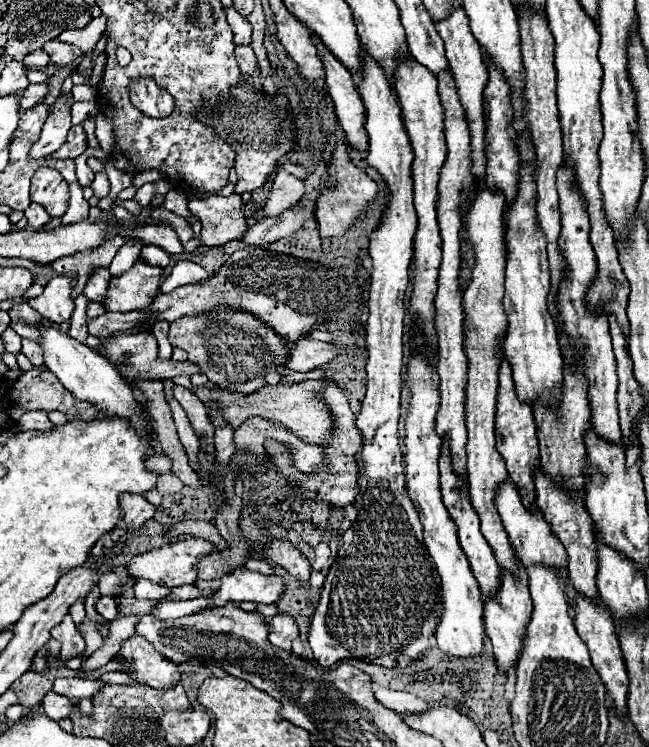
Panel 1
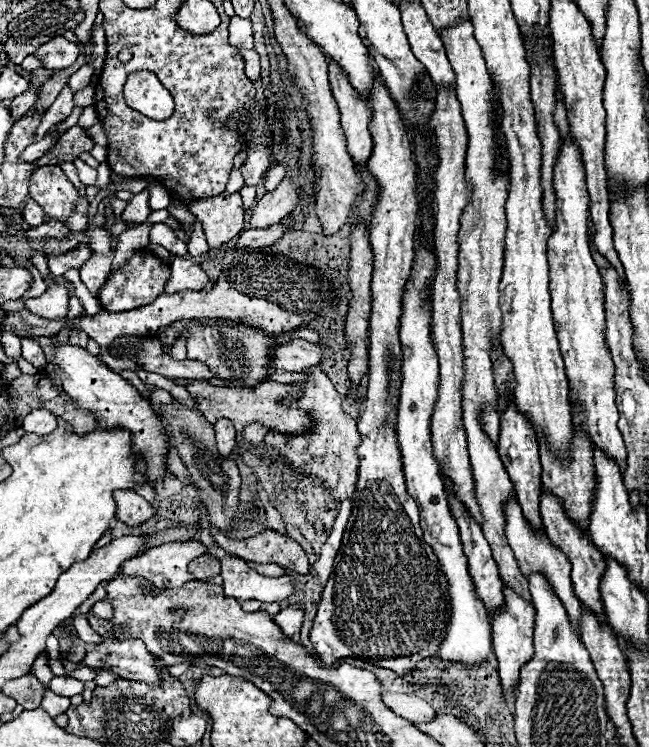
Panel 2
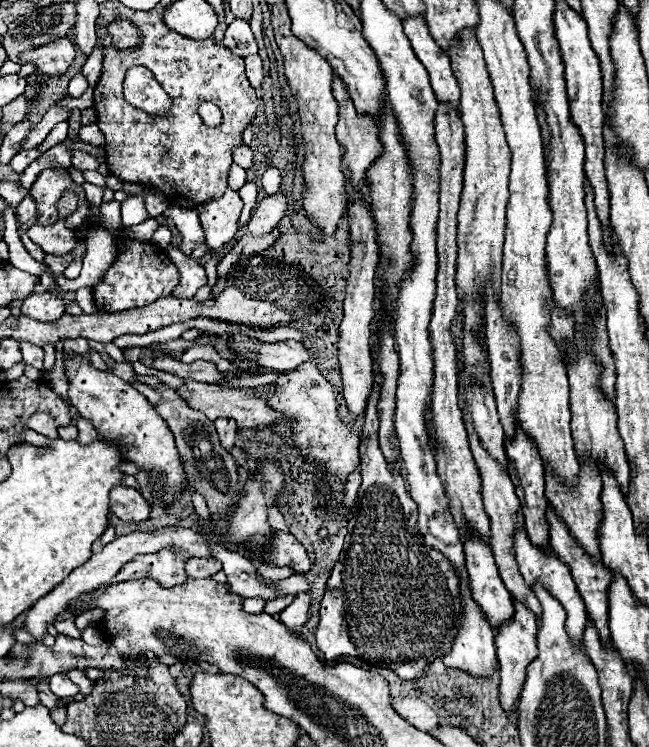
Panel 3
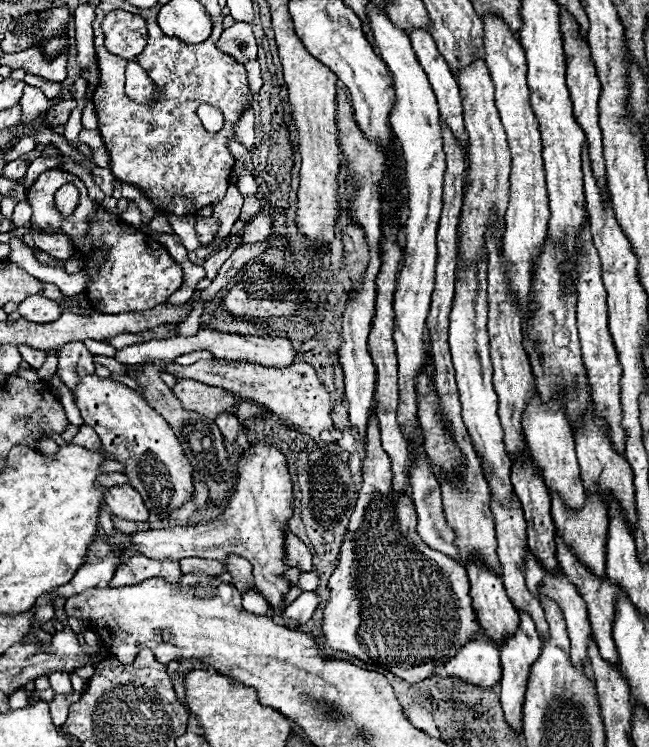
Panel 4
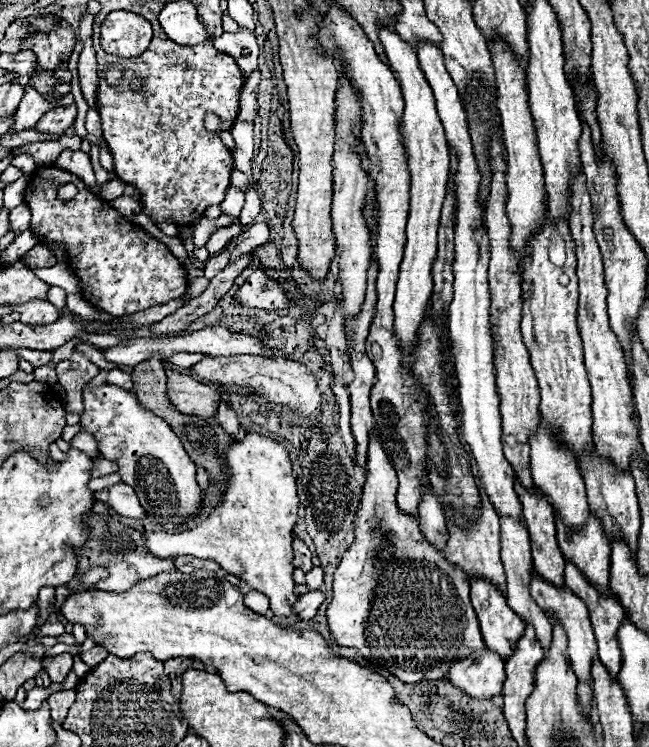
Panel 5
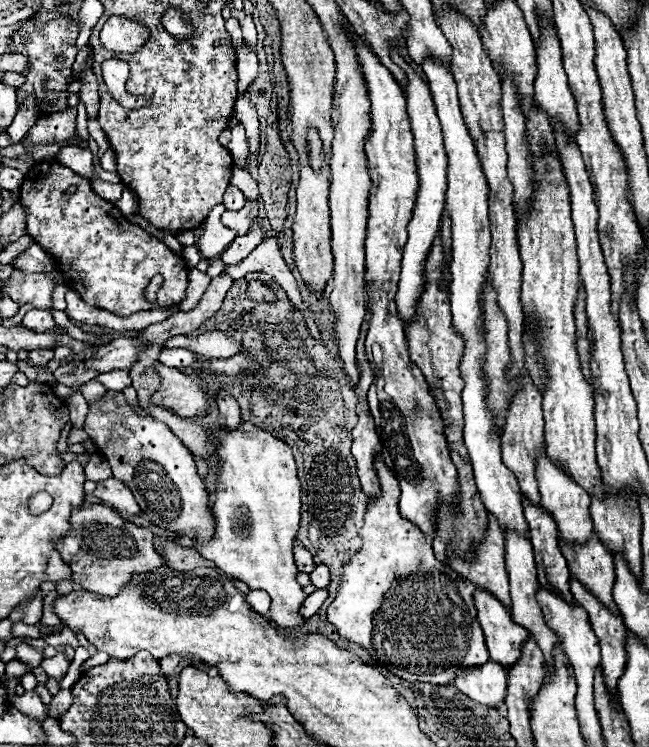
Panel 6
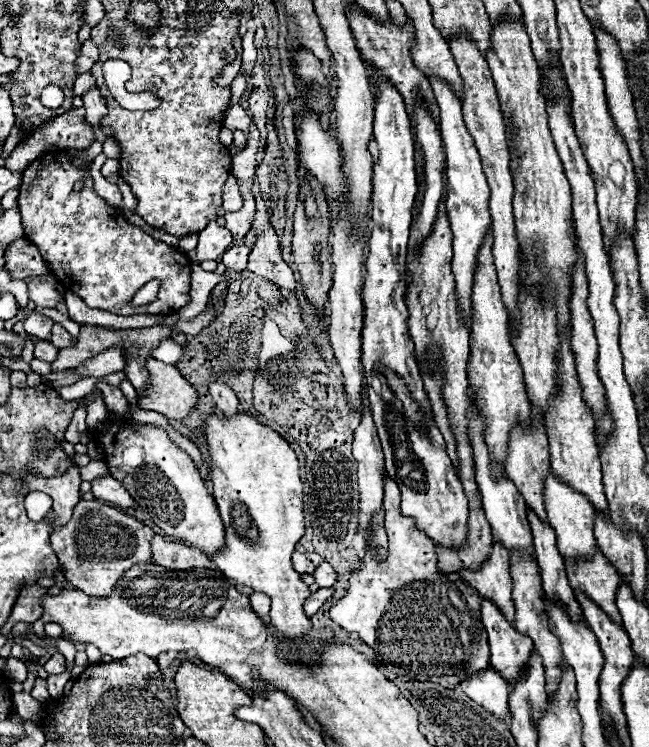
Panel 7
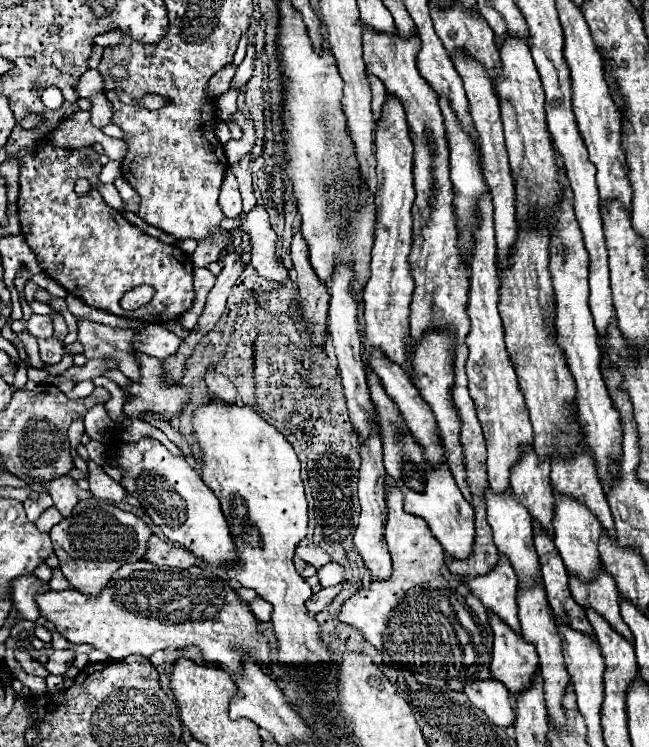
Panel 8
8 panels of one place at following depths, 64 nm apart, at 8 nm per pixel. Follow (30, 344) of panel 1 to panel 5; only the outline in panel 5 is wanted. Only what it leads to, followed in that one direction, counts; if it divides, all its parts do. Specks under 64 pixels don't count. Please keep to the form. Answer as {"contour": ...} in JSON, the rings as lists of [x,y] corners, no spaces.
{"contour":[[[18,348],[15,350],[15,353],[20,358],[28,360],[34,368],[44,366],[44,364],[48,364],[52,360],[52,352],[34,352],[34,350],[28,350],[28,348]]]}

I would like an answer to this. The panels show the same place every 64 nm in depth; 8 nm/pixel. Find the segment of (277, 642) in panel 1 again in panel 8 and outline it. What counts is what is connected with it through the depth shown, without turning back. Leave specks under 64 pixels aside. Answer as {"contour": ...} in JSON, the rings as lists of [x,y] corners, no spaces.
{"contour":[[[330,586],[330,588],[322,588],[318,594],[314,594],[308,602],[306,602],[306,608],[308,608],[308,612],[310,614],[318,614],[318,612],[322,612],[328,604],[330,604],[330,600],[334,600],[334,596],[340,592],[342,588],[340,586]]]}

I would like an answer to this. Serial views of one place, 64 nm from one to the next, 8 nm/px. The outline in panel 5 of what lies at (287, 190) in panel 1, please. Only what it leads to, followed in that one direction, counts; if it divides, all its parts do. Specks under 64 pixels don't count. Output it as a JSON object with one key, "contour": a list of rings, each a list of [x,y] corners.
{"contour":[[[256,222],[248,226],[240,236],[238,236],[238,246],[234,246],[234,252],[230,254],[230,260],[236,260],[240,254],[250,254],[258,246],[268,242],[270,228],[266,222]]]}

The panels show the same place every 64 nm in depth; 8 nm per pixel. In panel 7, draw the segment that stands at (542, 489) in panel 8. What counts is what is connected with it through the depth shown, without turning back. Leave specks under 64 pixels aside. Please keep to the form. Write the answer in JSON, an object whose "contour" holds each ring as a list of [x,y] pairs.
{"contour":[[[532,426],[514,428],[510,432],[506,474],[510,476],[510,480],[514,480],[514,486],[518,488],[518,492],[522,492],[526,506],[538,512],[542,520],[546,520],[546,506],[544,506],[544,494],[542,494],[542,480],[546,480],[546,472],[550,472],[550,456],[548,456],[548,438],[544,434],[544,428],[542,426],[538,430],[534,430]]]}

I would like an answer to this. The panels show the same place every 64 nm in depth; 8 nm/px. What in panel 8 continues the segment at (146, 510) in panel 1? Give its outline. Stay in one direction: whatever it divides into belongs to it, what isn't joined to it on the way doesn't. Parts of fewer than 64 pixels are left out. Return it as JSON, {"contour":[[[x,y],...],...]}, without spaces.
{"contour":[[[86,461],[88,470],[90,470],[90,476],[88,476],[88,482],[90,482],[90,492],[96,496],[96,498],[106,498],[106,500],[116,500],[116,502],[122,502],[126,490],[116,484],[98,464],[94,464],[93,461]]]}

